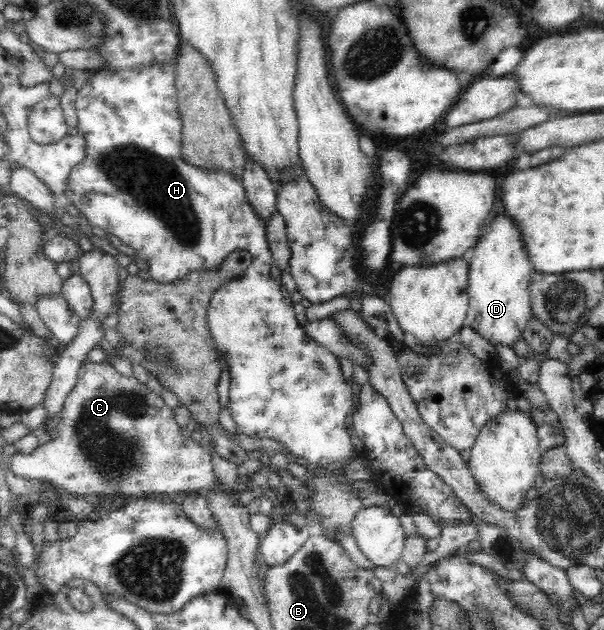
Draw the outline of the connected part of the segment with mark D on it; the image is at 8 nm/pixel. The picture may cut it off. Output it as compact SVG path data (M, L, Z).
M498 214L492 222L492 230L473 246L473 258L468 267L469 307L465 325L495 347L498 344L512 347L522 338L526 324L533 317L529 295L533 269L519 225L511 217Z

